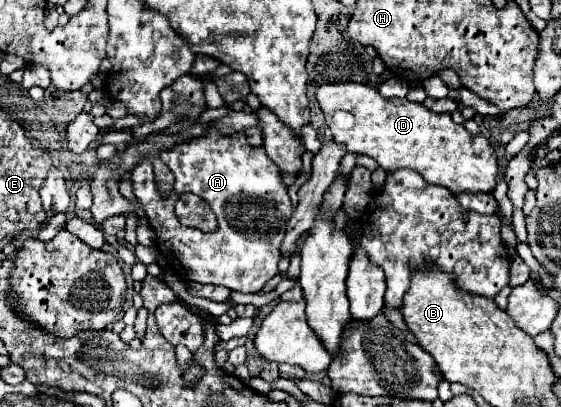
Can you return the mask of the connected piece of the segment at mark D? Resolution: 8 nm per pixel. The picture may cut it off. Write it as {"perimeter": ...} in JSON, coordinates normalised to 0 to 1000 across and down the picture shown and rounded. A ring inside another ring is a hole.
{"perimeter":[[[640,201],[576,206],[561,236],[594,344],[611,354],[619,373],[661,383],[686,423],[729,413],[747,423],[765,452],[790,457],[807,477],[875,472],[886,452],[889,398],[882,369],[865,334],[840,334],[800,280],[761,275],[750,256],[736,256],[725,241],[683,241],[672,216]],[[604,280],[619,285],[615,305],[604,305]]]}

